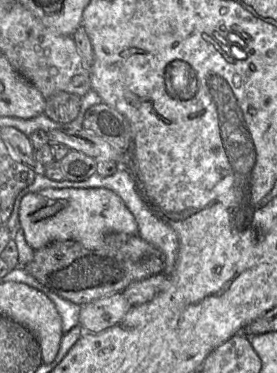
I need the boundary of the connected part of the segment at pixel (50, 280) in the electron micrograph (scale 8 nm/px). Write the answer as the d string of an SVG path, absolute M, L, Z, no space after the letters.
M109 233L105 236L102 245L96 250L89 250L73 240L52 242L36 250L32 261L24 269L53 293L82 306L92 301L121 293L131 283L163 272L164 256L158 248L138 235Z

